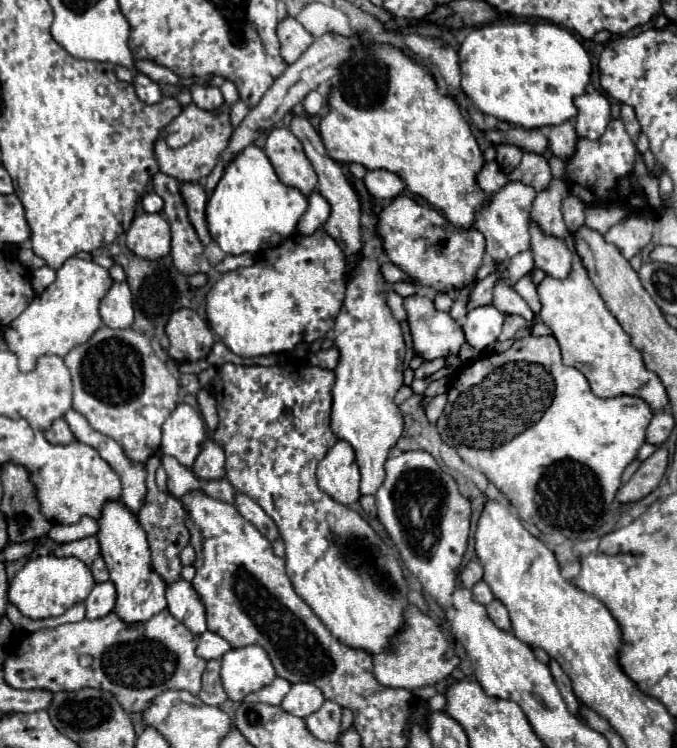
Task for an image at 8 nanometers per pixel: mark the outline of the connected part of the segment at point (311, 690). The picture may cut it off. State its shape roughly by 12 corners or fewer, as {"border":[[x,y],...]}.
{"border":[[310,682],[292,684],[282,708],[308,718],[324,704],[322,692]]}

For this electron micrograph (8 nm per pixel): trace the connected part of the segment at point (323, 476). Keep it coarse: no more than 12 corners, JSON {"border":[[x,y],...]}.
{"border":[[338,440],[320,460],[320,490],[346,506],[360,498],[354,448]]}

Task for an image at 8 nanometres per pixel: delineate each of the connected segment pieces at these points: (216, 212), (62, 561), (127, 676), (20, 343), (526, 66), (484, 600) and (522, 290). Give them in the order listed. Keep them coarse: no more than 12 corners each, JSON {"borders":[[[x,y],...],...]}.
{"borders":[[[254,144],[206,206],[212,240],[257,254],[296,232],[308,198]],[[30,558],[8,600],[32,620],[62,616],[96,580],[78,558]],[[168,610],[24,634],[18,690],[112,692],[128,714],[200,692],[198,636]],[[68,258],[2,336],[22,372],[66,356],[100,326],[114,284]],[[550,22],[460,46],[462,90],[526,130],[576,116],[590,56]],[[486,582],[472,588],[472,598],[478,604],[490,604],[494,600]],[[530,276],[512,288],[526,300],[534,314],[540,312],[536,284]]]}

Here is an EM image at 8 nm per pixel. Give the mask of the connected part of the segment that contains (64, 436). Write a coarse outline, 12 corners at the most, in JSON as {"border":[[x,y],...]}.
{"border":[[62,418],[44,432],[50,444],[76,440]]}

